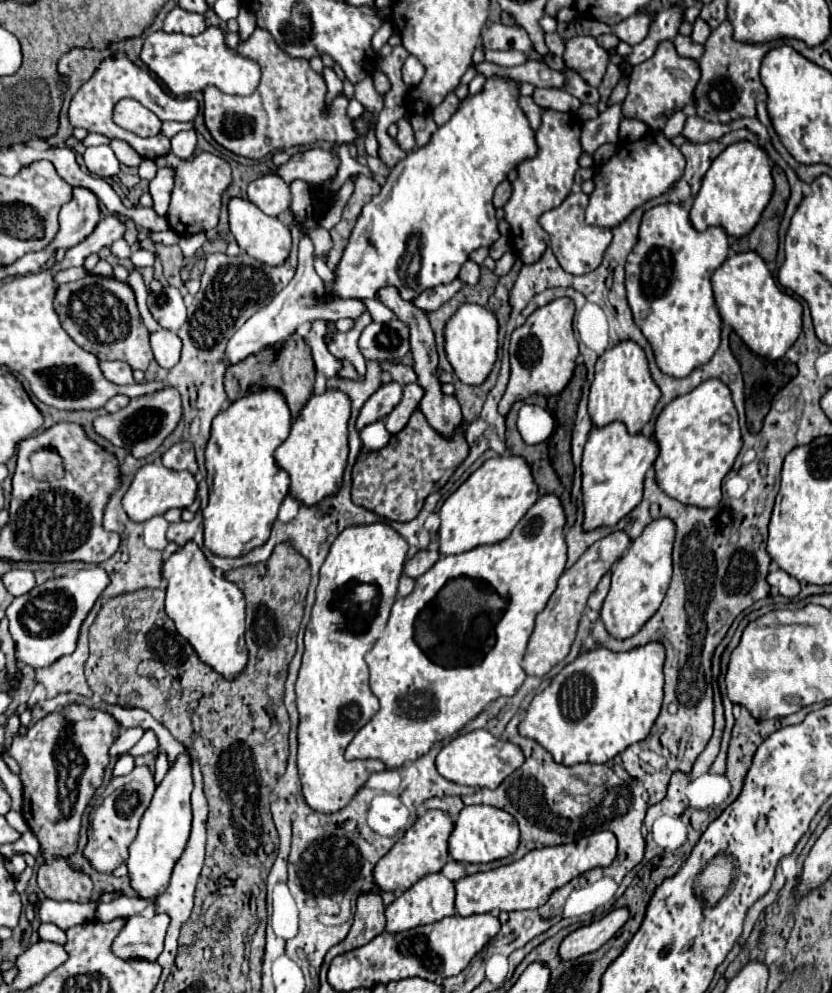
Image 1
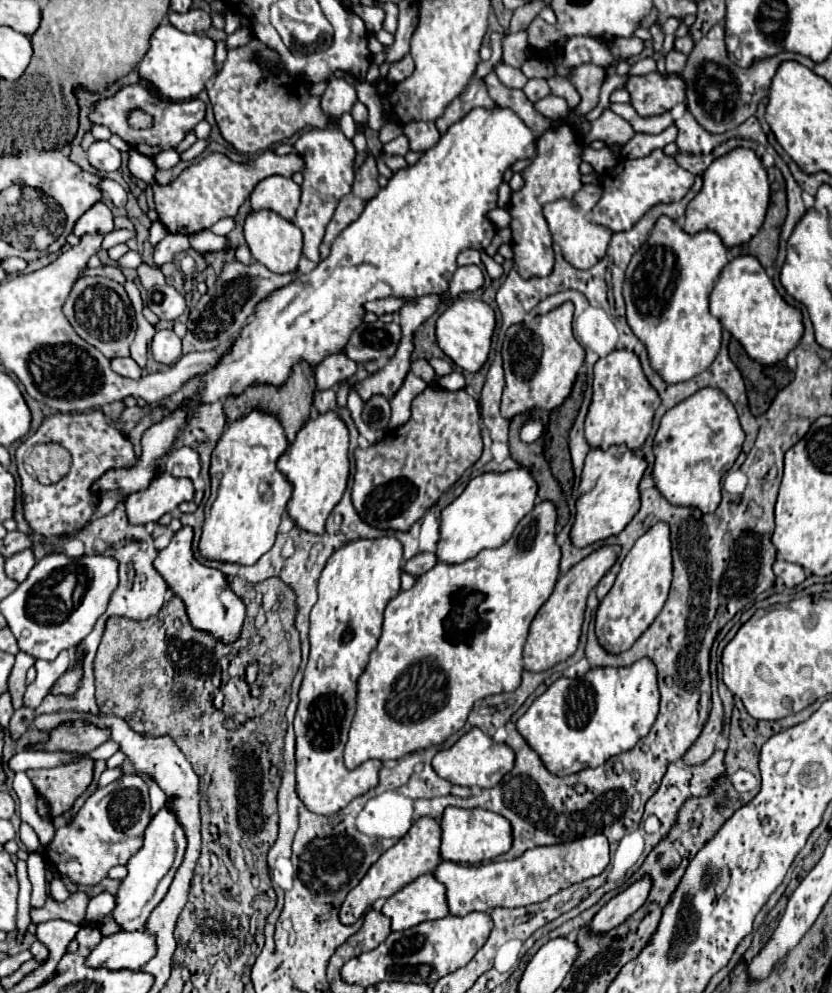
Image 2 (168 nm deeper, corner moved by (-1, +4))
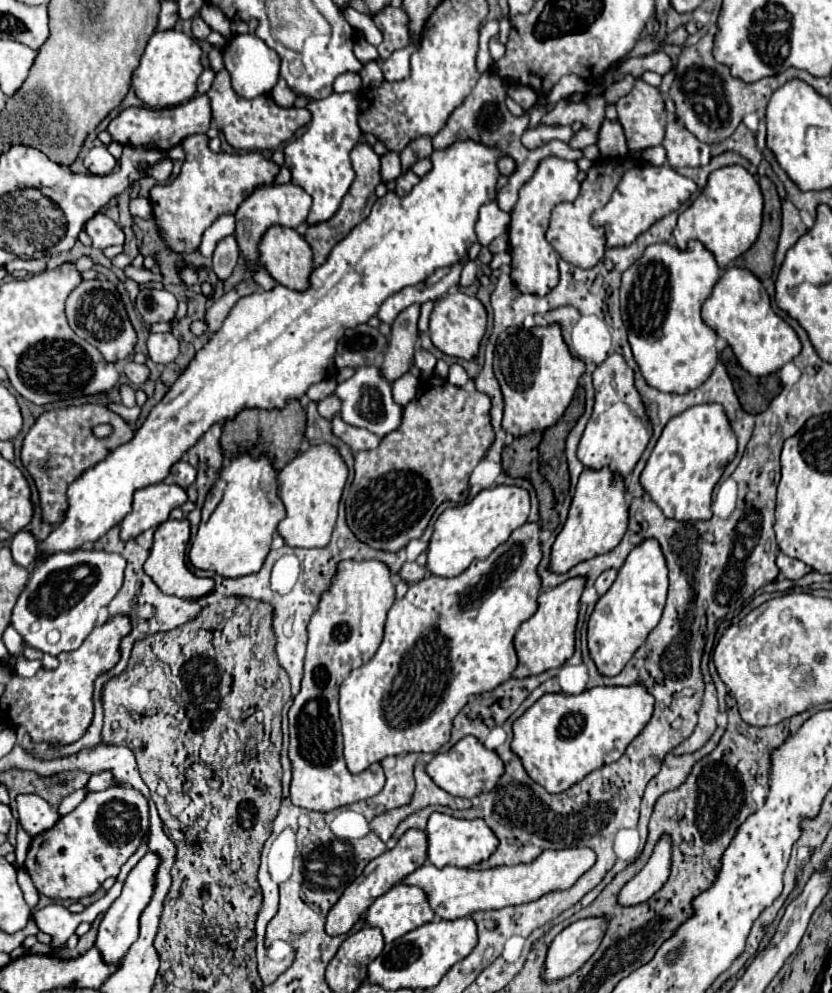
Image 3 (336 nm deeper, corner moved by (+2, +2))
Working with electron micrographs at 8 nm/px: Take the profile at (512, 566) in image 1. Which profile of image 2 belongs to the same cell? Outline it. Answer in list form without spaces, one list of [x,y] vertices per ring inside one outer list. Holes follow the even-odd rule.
[[[541,501],[533,507],[531,513],[525,515],[525,519],[519,521],[511,541],[505,545],[497,549],[483,549],[479,555],[463,563],[437,563],[431,571],[417,577],[409,591],[399,591],[399,595],[389,601],[385,609],[383,635],[377,647],[371,651],[367,669],[359,677],[357,713],[349,731],[349,741],[345,745],[345,765],[349,769],[355,769],[367,759],[401,759],[407,753],[439,745],[465,725],[475,701],[503,691],[515,691],[521,685],[521,655],[529,627],[535,613],[549,599],[559,577],[561,547],[555,541],[555,523],[555,505],[551,501]],[[457,589],[461,589],[463,595],[481,591],[487,597],[479,607],[479,621],[485,619],[487,623],[485,631],[475,631],[475,635],[461,645],[447,643],[443,637],[443,619],[451,611],[451,595]]]

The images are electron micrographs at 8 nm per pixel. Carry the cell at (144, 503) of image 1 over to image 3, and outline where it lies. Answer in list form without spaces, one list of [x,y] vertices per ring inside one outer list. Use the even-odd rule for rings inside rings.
[[[156,483],[134,493],[132,511],[120,523],[120,539],[130,541],[136,539],[142,531],[150,527],[158,527],[170,517],[170,511],[184,505],[188,501],[186,491],[182,487]]]

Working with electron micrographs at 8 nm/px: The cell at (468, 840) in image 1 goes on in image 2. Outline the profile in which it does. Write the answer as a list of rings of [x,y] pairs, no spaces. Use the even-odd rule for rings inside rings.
[[[449,807],[443,813],[441,819],[441,829],[443,829],[443,837],[441,837],[441,857],[447,861],[455,861],[455,863],[483,863],[483,861],[491,861],[503,853],[507,853],[511,849],[513,843],[513,829],[511,823],[493,811],[487,809],[461,809],[461,807]]]

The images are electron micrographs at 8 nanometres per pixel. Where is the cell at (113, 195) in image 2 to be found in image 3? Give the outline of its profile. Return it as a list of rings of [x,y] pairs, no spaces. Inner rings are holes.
[[[136,197],[130,201],[130,213],[134,217],[142,217],[142,219],[148,219],[152,217],[152,207],[150,207],[150,201],[144,199],[144,197]]]

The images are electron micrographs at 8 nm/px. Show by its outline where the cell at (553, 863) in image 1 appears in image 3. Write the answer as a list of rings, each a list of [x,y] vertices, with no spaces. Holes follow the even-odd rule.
[[[578,847],[578,849],[544,851],[532,863],[512,865],[512,867],[492,867],[486,871],[458,869],[458,867],[436,869],[432,863],[424,863],[416,871],[412,871],[402,883],[420,887],[428,897],[430,909],[440,919],[460,919],[460,917],[474,915],[476,911],[522,905],[522,903],[536,901],[550,891],[570,889],[594,865],[594,859],[596,859],[594,851],[586,847]]]

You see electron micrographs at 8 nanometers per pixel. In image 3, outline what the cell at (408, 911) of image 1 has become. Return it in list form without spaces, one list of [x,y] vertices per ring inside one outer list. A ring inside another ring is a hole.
[[[398,883],[380,895],[366,911],[366,923],[378,927],[386,943],[400,939],[404,933],[422,927],[432,919],[434,913],[426,903],[426,893],[404,883]]]

